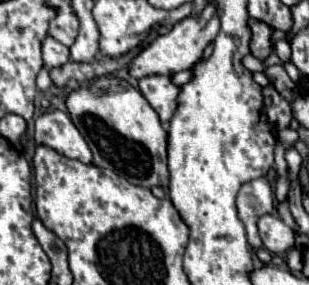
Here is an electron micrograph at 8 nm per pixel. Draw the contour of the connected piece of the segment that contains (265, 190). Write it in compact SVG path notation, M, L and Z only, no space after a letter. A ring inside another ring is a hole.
M267 176L255 178L241 186L237 196L237 212L239 218L247 230L247 240L251 248L261 248L263 242L257 232L257 220L265 214L275 212L275 198L273 198L273 186Z

